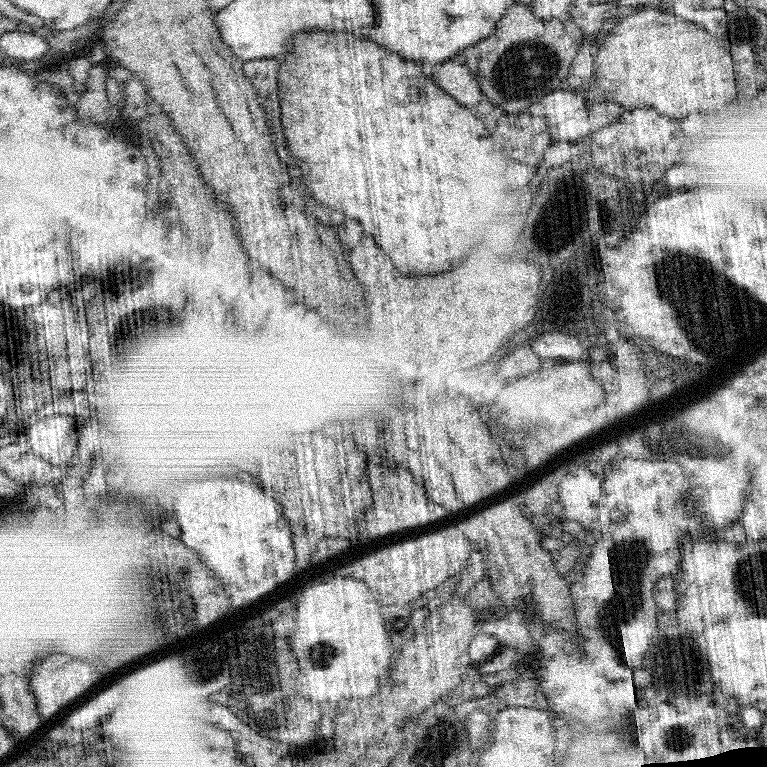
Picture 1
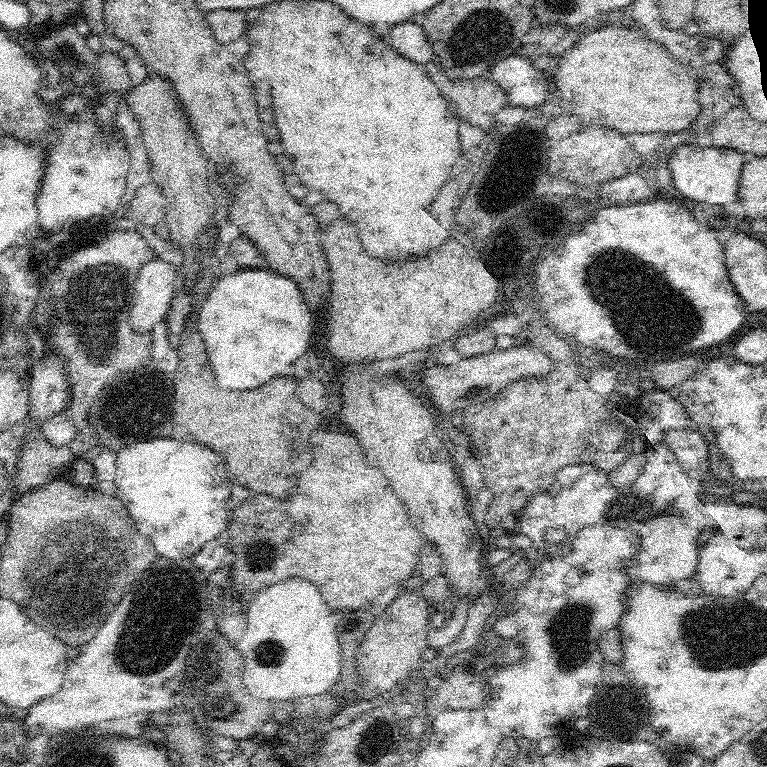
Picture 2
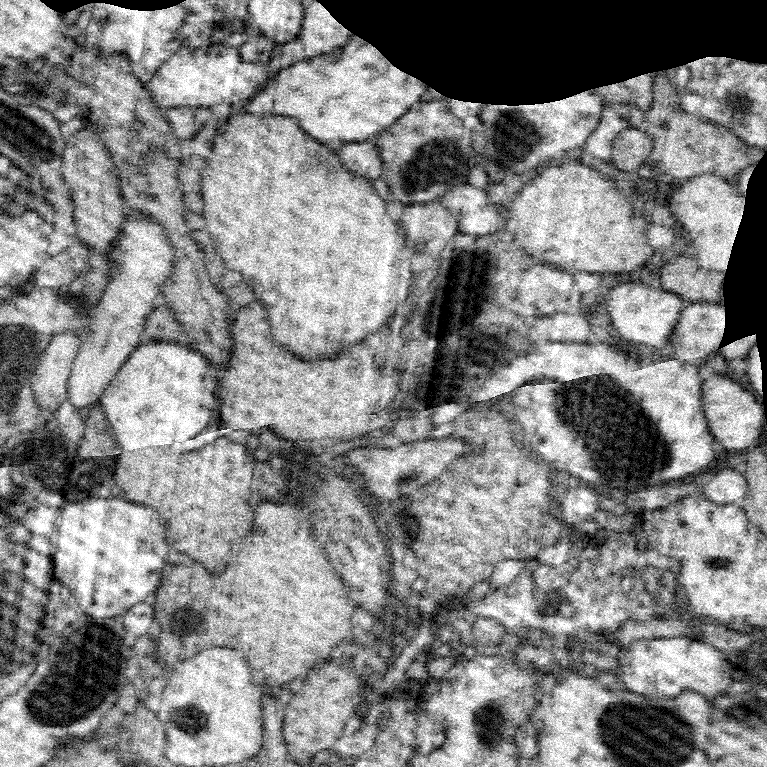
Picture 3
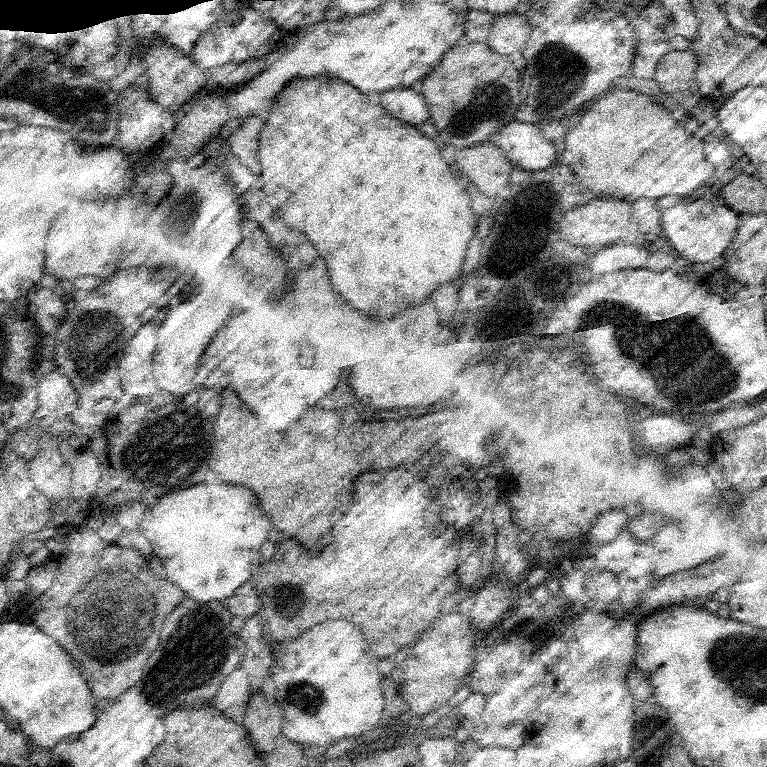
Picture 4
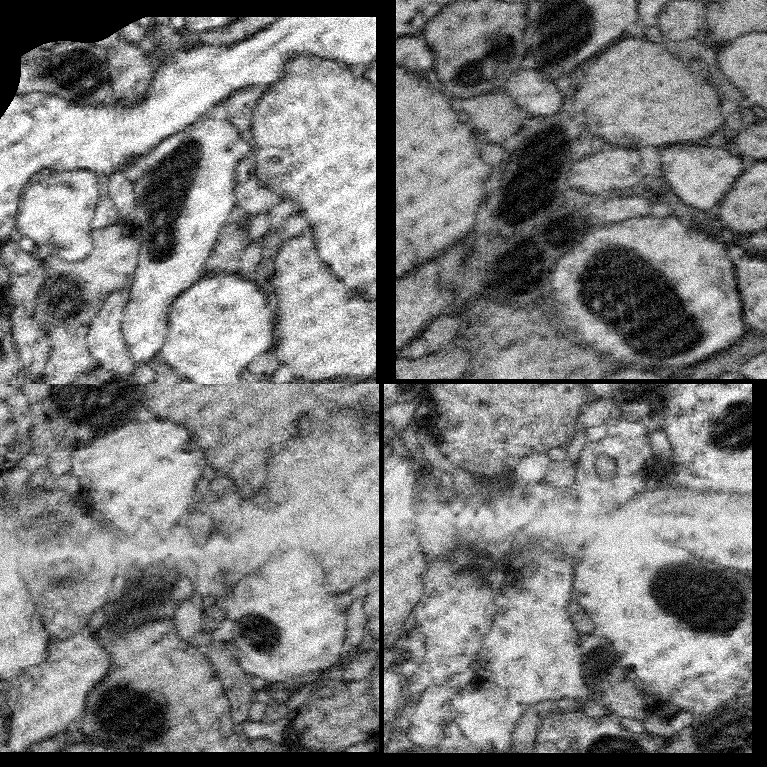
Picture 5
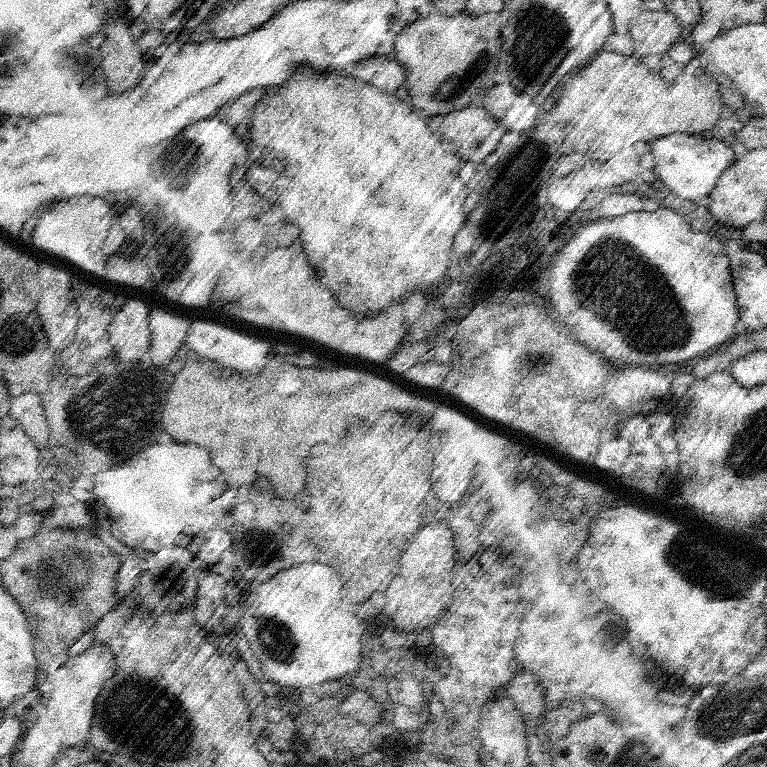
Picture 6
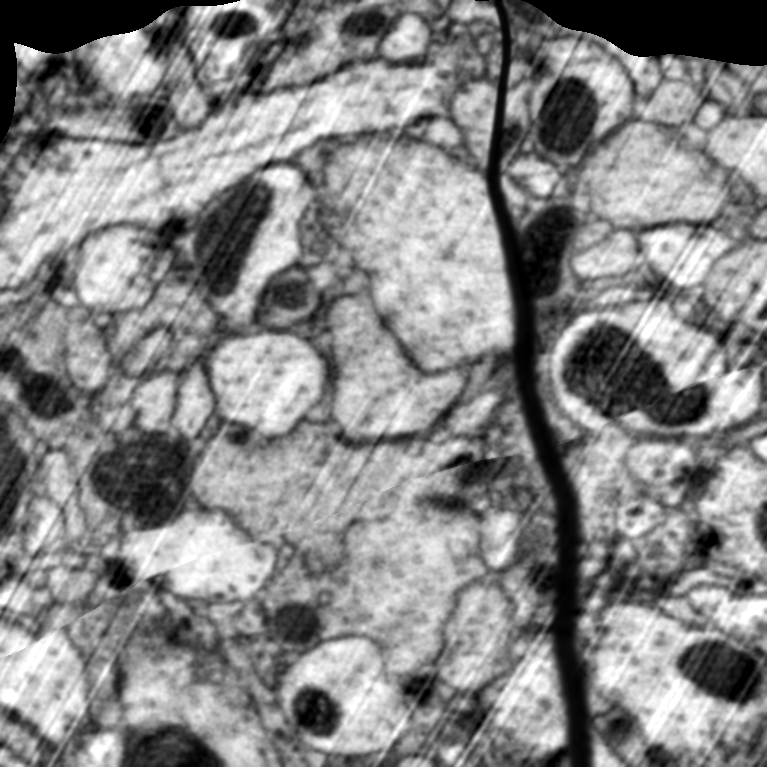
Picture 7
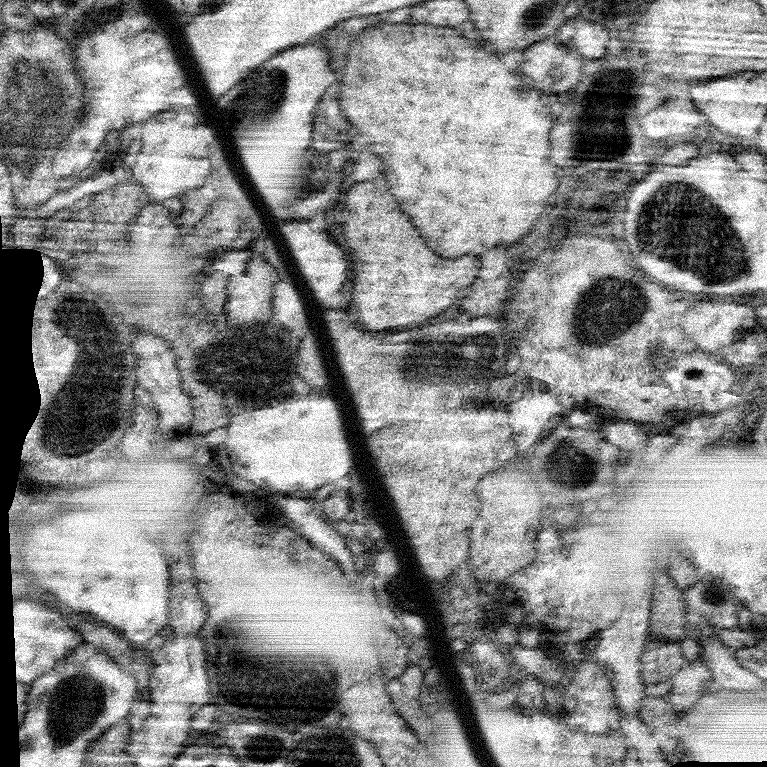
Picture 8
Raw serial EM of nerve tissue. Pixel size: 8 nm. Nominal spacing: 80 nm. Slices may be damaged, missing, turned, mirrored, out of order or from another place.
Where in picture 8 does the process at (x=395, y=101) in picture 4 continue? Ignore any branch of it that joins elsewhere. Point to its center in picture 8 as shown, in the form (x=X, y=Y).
(x=451, y=12)

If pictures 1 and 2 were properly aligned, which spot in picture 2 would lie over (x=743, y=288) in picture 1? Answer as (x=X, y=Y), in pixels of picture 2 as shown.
(x=682, y=290)

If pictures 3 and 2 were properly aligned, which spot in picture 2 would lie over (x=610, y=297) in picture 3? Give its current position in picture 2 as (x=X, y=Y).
(x=665, y=158)

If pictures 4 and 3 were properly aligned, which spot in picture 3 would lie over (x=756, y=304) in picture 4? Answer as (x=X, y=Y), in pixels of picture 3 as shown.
(x=691, y=384)

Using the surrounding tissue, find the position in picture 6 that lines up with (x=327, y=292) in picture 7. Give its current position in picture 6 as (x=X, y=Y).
(x=257, y=249)

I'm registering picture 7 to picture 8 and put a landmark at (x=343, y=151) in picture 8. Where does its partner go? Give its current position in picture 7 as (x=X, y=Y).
(x=328, y=266)

